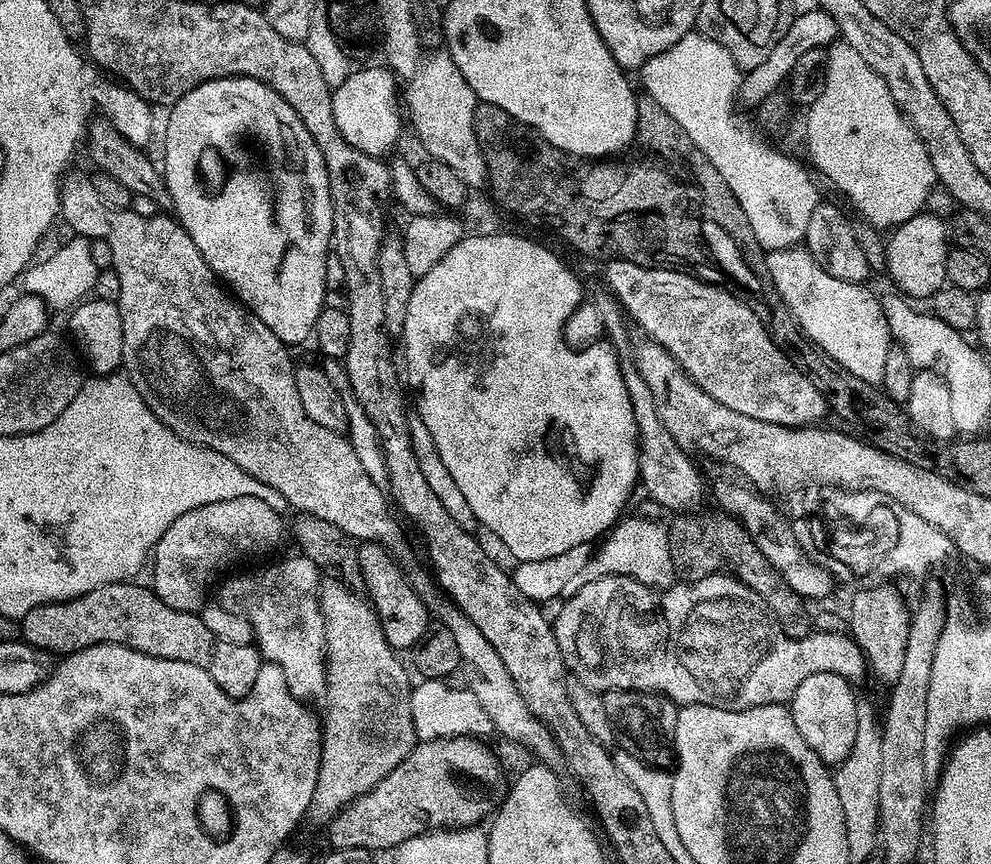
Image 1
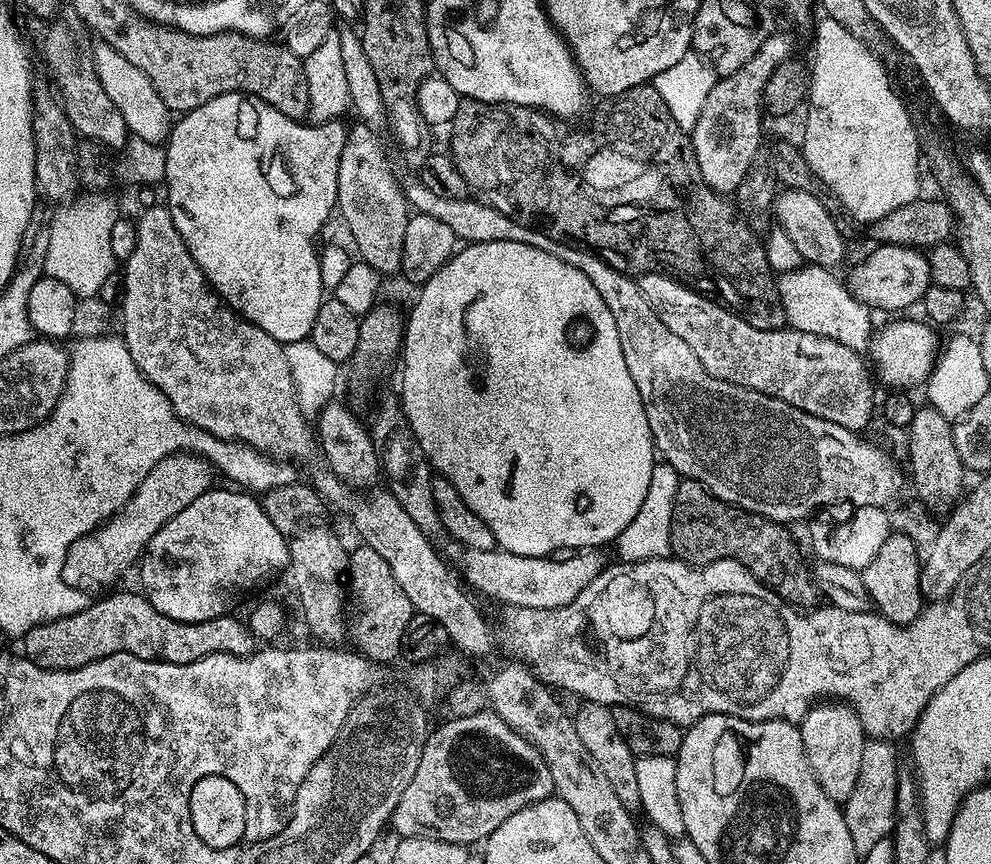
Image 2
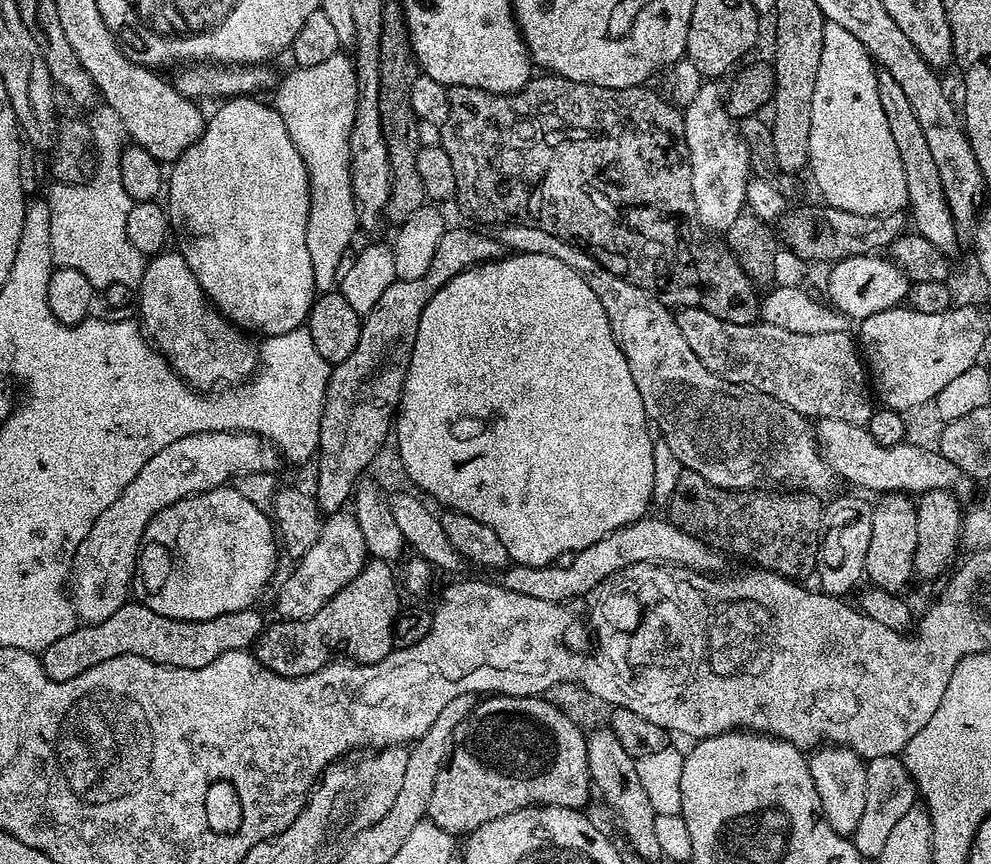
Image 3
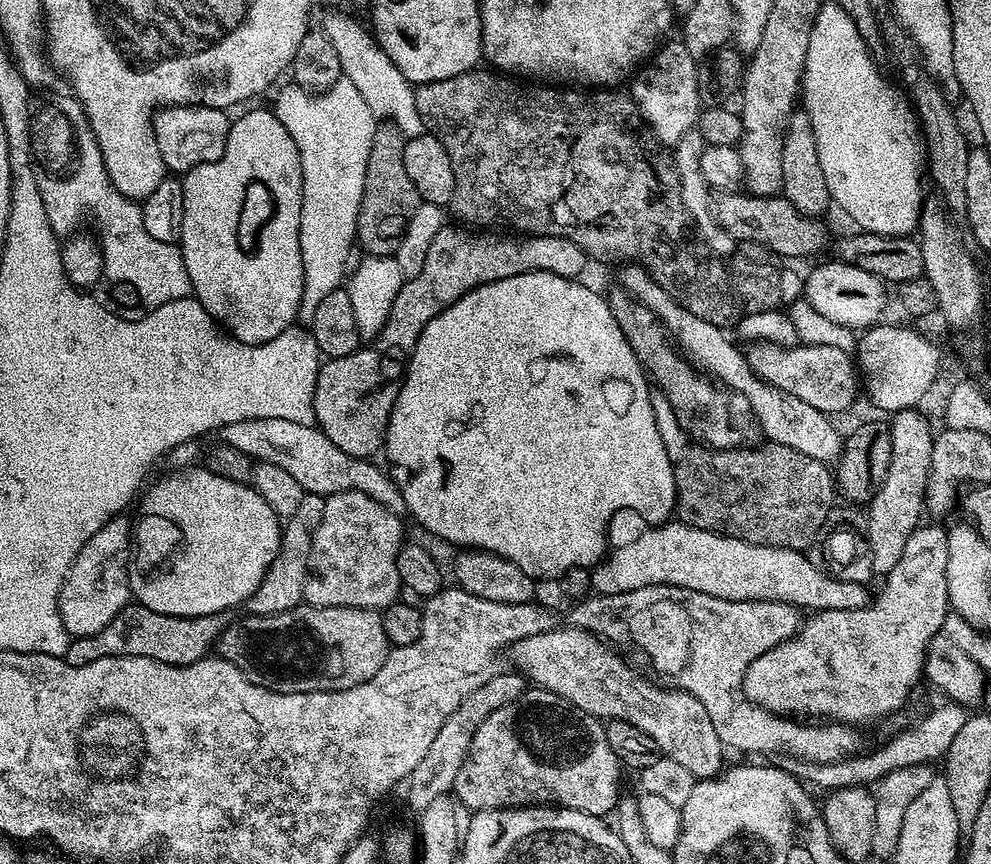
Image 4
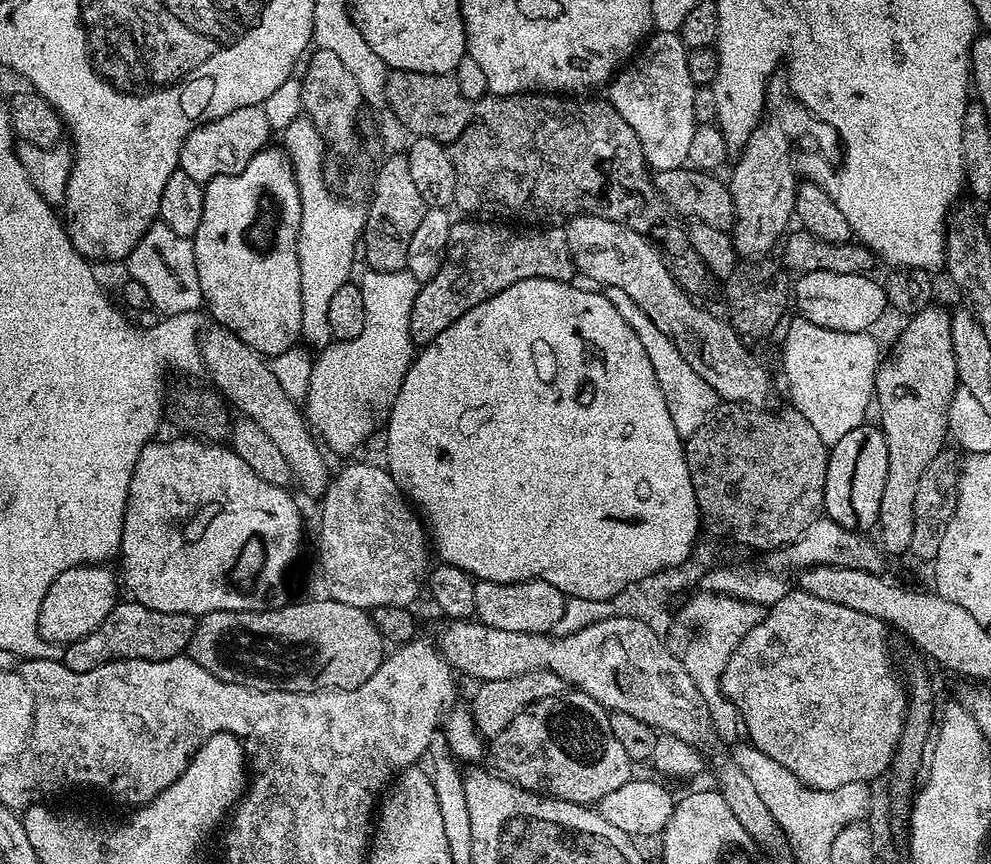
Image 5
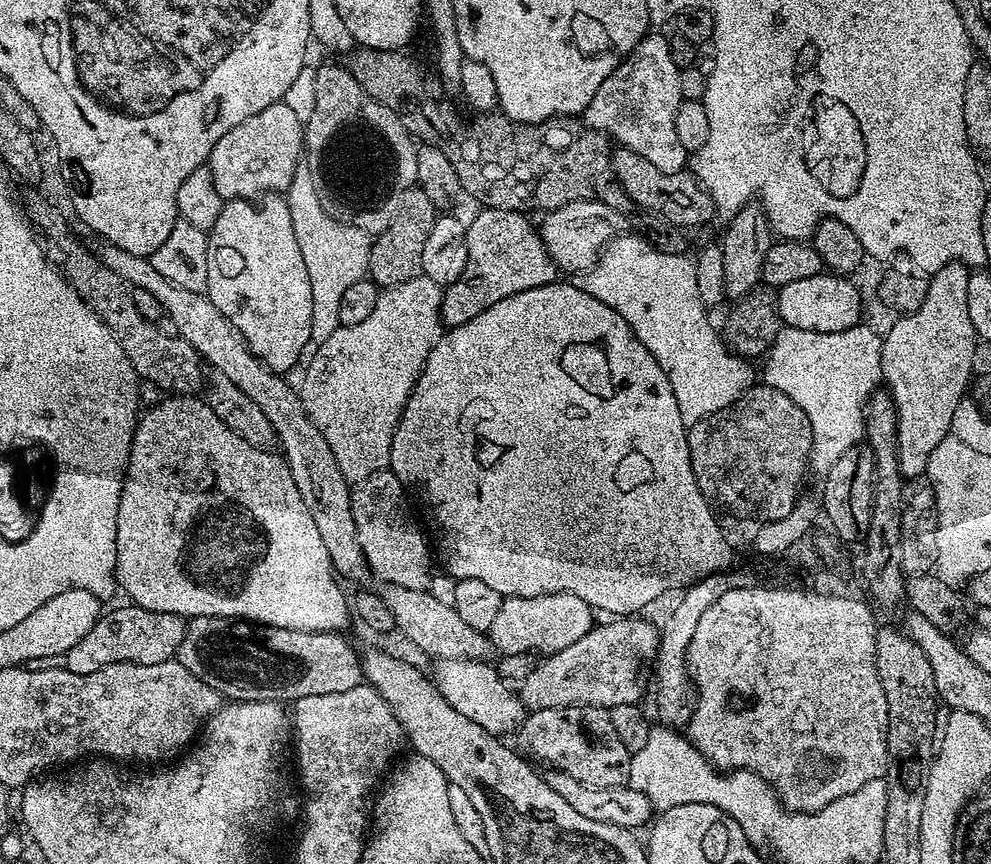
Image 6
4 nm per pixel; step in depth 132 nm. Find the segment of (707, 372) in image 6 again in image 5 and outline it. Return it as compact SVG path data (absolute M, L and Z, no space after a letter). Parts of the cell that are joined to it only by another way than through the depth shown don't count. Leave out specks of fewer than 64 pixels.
M608 288L606 295L614 310L618 310L618 314L626 318L634 334L638 334L638 342L642 342L642 347L646 349L650 366L654 366L654 375L658 378L658 386L662 386L662 398L666 398L666 410L670 410L674 430L678 430L682 438L692 436L694 430L698 430L698 426L702 426L702 422L706 422L708 417L717 411L718 397L715 390L710 386L710 382L706 382L706 378L702 378L702 374L694 372L686 358L682 358L676 343L666 334L662 334L662 330L658 330L654 322L650 322L650 318L634 302L634 298L630 298L630 294L618 288Z

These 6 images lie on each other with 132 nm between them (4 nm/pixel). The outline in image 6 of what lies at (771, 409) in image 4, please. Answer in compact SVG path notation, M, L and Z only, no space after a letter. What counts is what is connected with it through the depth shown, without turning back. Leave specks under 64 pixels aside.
M575 200L543 213L541 220L544 221L539 221L538 231L557 269L561 273L587 274L600 261L604 249L616 239L621 231L622 216L601 200Z

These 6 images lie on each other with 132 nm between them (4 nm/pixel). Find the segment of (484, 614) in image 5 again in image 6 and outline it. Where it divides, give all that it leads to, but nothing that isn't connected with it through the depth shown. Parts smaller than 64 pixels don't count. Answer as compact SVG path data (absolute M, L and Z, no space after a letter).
M546 594L538 598L518 598L506 596L498 615L494 617L494 626L486 633L492 641L493 649L504 656L520 656L523 652L540 652L551 654L558 650L566 650L566 646L574 646L582 634L586 634L594 626L594 609L578 594Z

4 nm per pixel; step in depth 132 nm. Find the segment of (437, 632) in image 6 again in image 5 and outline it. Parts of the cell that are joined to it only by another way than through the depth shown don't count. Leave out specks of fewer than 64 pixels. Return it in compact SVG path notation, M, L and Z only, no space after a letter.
M625 614L608 616L605 620L596 620L593 624L562 637L561 640L556 634L531 636L522 634L518 630L494 630L494 626L468 620L453 620L445 625L440 632L438 647L444 655L444 660L461 677L469 676L470 679L476 680L475 682L483 682L518 678L518 674L534 670L550 670L561 676L573 689L585 692L590 698L594 698L594 702L608 709L609 713L631 714L633 718L638 718L655 728L657 733L676 736L687 744L703 746L713 743L710 710L707 709L707 702L699 693L698 686L684 668L681 657L676 652L672 653L663 644L662 636L638 618L628 617Z

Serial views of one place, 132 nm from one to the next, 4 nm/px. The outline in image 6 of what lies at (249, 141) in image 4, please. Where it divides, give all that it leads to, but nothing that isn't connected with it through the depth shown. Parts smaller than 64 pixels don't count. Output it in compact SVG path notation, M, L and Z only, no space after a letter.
M268 194L259 204L260 208L255 208L257 205L251 200L227 201L222 214L218 214L218 222L207 229L206 295L268 370L288 374L300 355L302 360L304 347L309 347L312 338L310 313L314 302L310 298L310 274L306 274L298 238L294 238L287 199Z

